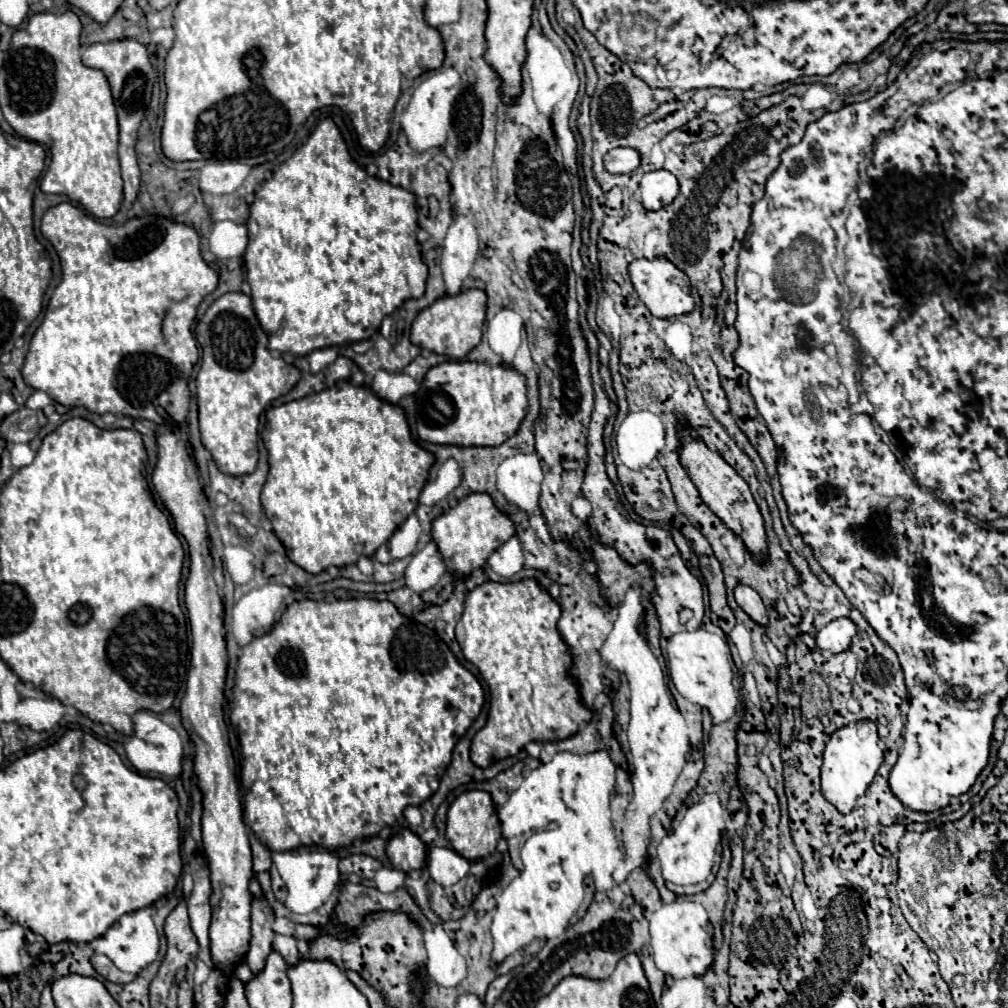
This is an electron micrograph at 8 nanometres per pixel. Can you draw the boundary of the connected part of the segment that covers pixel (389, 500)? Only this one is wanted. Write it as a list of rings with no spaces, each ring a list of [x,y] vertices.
[[[348,380],[278,408],[268,408],[262,440],[270,466],[260,496],[264,514],[272,522],[272,530],[288,558],[308,574],[318,574],[328,566],[356,564],[362,554],[374,556],[396,526],[416,510],[420,490],[434,464],[434,456],[410,438],[400,406],[380,400],[370,388],[354,386]]]

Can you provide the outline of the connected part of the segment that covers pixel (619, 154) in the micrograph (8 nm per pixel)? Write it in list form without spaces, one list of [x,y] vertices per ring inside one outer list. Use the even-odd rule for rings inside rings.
[[[614,148],[604,156],[604,170],[610,174],[628,174],[640,166],[640,154],[632,148]]]

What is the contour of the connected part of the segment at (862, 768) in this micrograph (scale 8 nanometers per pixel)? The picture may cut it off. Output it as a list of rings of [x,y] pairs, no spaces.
[[[862,720],[852,722],[844,728],[838,728],[824,748],[824,764],[822,764],[822,794],[824,798],[836,806],[840,814],[848,814],[856,800],[866,792],[868,784],[872,782],[876,770],[884,762],[884,754],[878,746],[878,732],[876,724]]]

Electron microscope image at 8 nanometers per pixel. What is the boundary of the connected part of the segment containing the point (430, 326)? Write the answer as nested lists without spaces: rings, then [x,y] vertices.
[[[464,290],[458,296],[444,296],[432,306],[424,308],[412,322],[410,342],[450,358],[464,358],[482,338],[482,326],[486,318],[486,292],[484,290]]]

